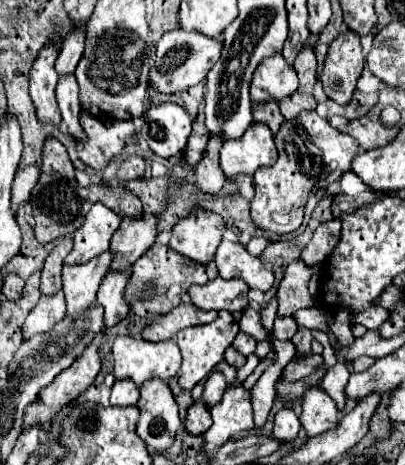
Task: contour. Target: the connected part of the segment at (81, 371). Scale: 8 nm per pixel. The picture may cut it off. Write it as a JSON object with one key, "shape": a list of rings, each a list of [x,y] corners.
{"shape":[[[90,342],[84,348],[84,352],[72,362],[72,366],[60,372],[60,376],[56,376],[56,380],[40,392],[38,400],[28,406],[24,428],[28,428],[34,422],[48,424],[56,416],[56,412],[62,410],[64,404],[68,404],[96,380],[98,372],[100,372],[98,344]]]}

